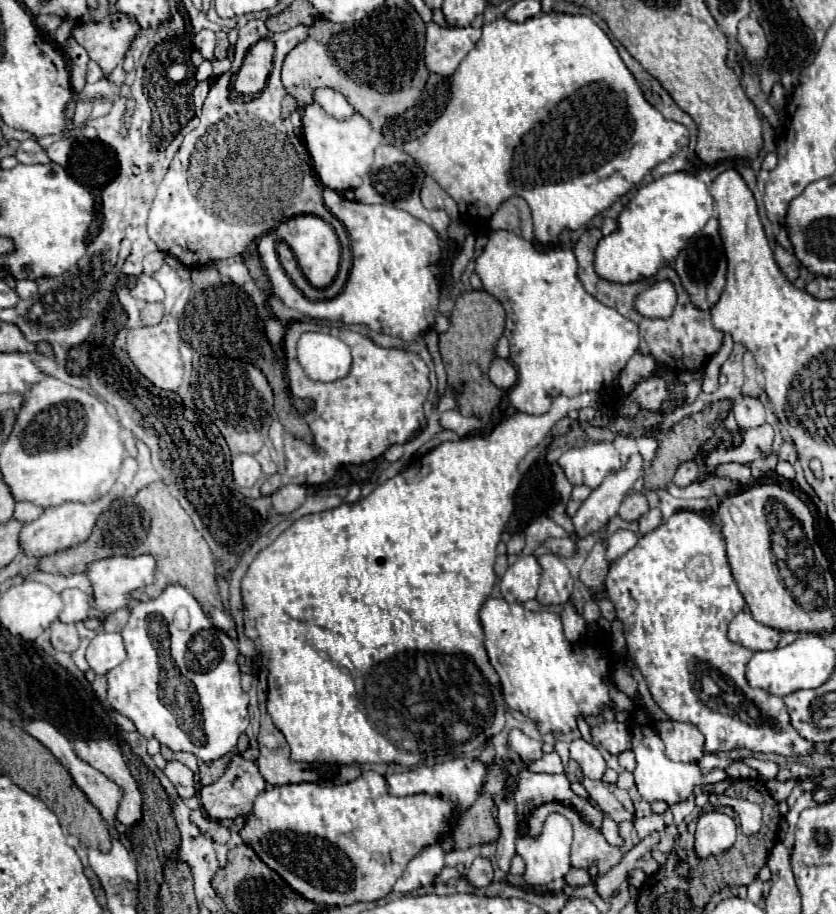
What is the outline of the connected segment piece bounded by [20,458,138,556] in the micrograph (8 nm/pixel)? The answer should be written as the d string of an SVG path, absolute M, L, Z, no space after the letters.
M126 458L124 464L122 464L122 470L120 470L120 476L114 484L114 488L100 500L92 502L92 504L80 504L80 502L66 502L66 504L60 504L60 506L54 506L54 508L46 508L40 518L36 518L34 522L30 524L24 524L22 530L20 530L20 548L26 556L50 556L50 554L56 554L60 550L66 550L66 548L72 548L72 546L78 546L82 544L84 540L88 540L98 516L110 506L110 502L120 496L124 492L124 488L132 482L134 474L136 474L136 460L134 458Z

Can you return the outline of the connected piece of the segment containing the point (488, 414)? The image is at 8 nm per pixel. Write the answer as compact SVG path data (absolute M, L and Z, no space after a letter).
M472 290L460 294L452 316L454 318L450 318L450 328L440 334L438 342L440 356L448 374L448 388L452 390L456 408L462 416L474 416L482 422L488 422L504 398L504 392L488 380L488 368L496 356L496 342L504 332L504 308L488 292Z

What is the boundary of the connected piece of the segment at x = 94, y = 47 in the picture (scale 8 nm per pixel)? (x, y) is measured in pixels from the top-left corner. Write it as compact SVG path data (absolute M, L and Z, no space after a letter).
M116 12L100 22L80 24L72 30L74 40L86 48L88 56L102 68L104 78L124 60L134 38L140 34L140 26L130 16Z

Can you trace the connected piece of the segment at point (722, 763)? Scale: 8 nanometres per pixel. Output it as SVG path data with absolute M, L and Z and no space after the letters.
M708 754L708 756L704 756L702 760L700 760L700 766L704 768L704 770L712 770L712 768L726 768L726 766L730 766L734 760L732 758L728 758L728 762L724 760L724 758L720 758L718 754Z

